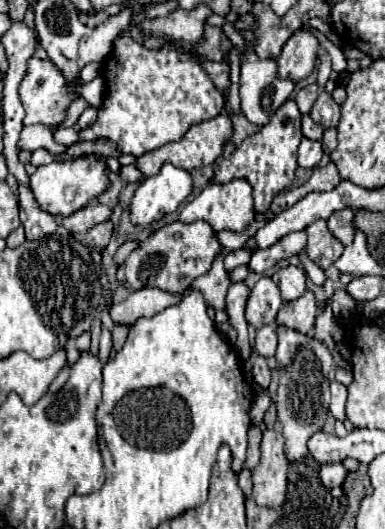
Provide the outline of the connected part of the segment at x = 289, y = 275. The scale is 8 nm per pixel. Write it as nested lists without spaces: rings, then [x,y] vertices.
[[[296,266],[280,268],[280,270],[272,276],[272,280],[274,280],[274,284],[280,288],[284,302],[300,298],[300,296],[304,294],[304,290],[306,290],[306,274],[304,274],[302,268],[296,268]]]

